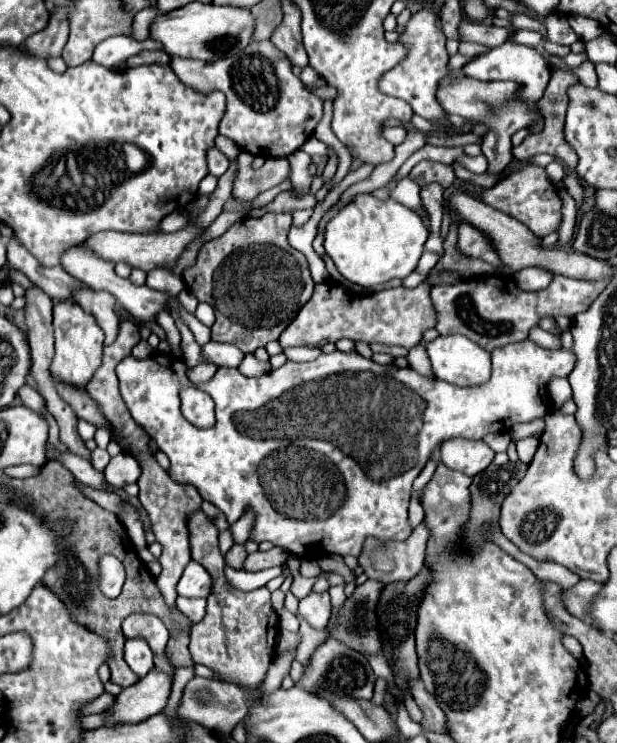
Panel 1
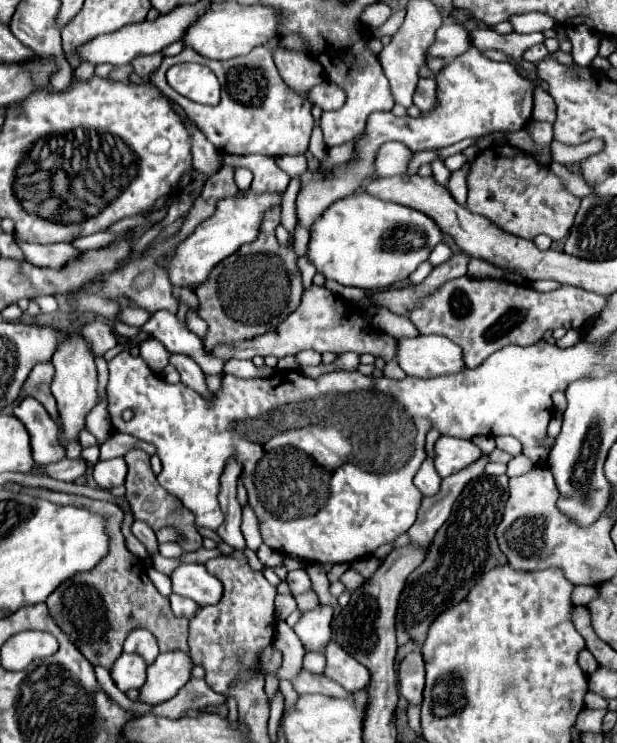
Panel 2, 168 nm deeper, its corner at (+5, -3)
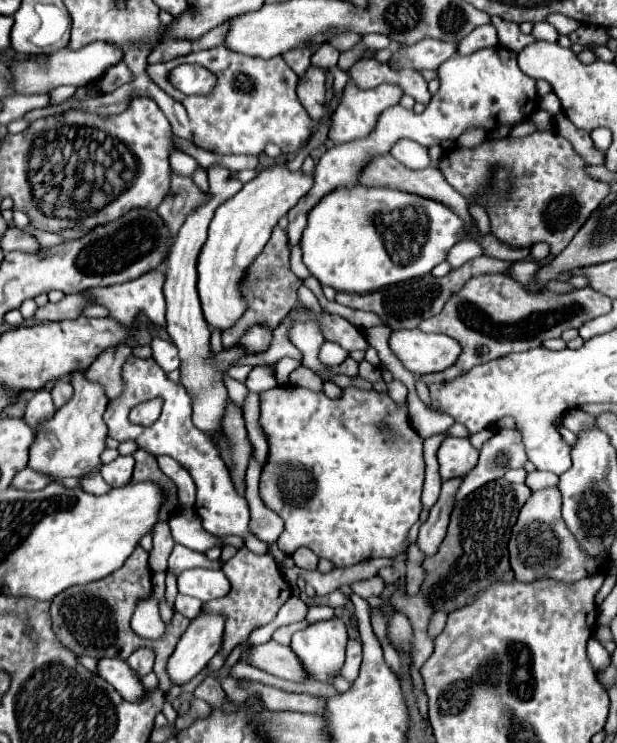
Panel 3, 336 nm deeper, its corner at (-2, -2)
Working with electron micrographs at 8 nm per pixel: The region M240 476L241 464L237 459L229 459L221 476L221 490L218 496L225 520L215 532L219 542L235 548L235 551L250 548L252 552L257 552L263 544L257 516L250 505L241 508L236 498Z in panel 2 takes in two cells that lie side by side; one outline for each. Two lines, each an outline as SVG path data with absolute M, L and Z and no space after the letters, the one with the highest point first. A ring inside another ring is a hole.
M229 459L221 476L221 490L218 496L225 520L215 531L218 541L235 548L235 551L247 548L241 529L243 508L236 498L236 487L240 476L241 464L237 459Z
M247 505L242 510L241 529L247 548L250 548L252 552L257 552L259 546L263 544L263 540L259 531L257 516L255 516L255 512L253 512L250 505Z

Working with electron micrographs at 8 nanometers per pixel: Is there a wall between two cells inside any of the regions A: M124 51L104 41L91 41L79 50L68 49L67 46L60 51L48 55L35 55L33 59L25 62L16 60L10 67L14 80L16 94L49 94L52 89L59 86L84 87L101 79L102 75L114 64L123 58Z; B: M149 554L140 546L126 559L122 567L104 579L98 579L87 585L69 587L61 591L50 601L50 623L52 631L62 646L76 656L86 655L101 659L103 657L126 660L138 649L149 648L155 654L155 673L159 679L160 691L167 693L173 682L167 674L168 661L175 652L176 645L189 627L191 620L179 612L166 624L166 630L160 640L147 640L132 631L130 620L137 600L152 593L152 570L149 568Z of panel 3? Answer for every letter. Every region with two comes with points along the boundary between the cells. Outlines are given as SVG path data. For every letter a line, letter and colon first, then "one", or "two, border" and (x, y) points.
A: one
B: one

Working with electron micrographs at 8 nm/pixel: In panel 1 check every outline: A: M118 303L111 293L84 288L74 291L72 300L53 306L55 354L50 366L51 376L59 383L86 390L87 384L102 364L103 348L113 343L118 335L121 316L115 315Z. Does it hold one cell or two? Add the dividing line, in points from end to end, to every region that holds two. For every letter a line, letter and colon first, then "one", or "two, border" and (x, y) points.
A: two, border (71, 300), (75, 301), (94, 318), (103, 333), (103, 347)

